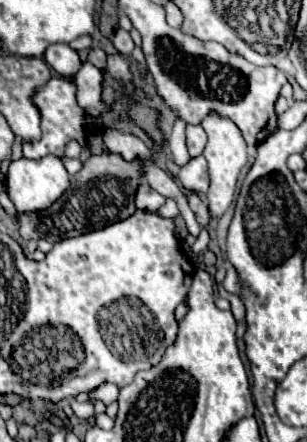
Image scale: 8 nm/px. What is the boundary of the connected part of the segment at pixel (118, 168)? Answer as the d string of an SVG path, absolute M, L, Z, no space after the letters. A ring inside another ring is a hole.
M104 151L100 155L92 155L84 167L70 177L70 187L66 193L46 211L18 215L18 227L24 241L30 239L46 239L50 243L76 237L82 233L90 233L112 223L124 221L136 213L136 189L142 183L142 161L124 161L122 155Z

